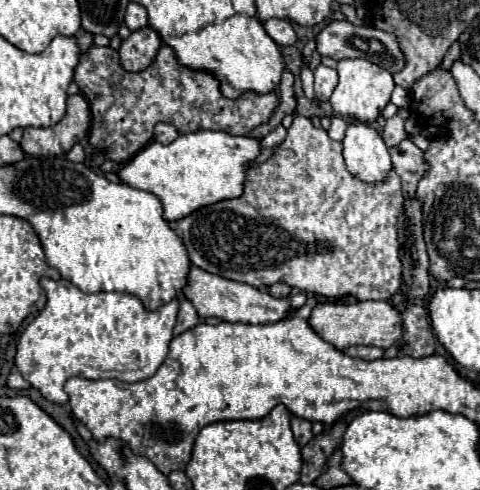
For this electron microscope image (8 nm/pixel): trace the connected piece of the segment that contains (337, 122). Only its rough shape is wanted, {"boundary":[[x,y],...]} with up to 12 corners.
{"boundary":[[329,116],[327,128],[331,140],[341,140],[347,128],[345,118]]}

